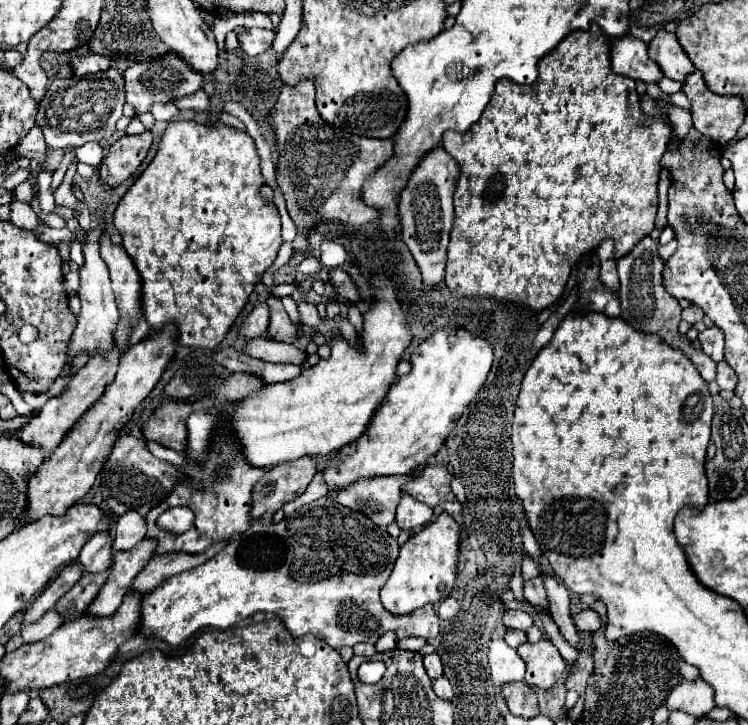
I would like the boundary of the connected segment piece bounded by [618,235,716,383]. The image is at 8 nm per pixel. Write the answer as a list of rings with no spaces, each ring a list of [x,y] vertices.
[[[650,235],[642,237],[636,247],[630,251],[628,259],[620,257],[618,259],[618,275],[620,275],[620,303],[622,303],[622,317],[638,331],[644,333],[656,333],[660,335],[668,345],[684,351],[686,357],[690,357],[690,361],[694,361],[696,369],[700,371],[704,381],[716,381],[716,361],[712,357],[708,357],[702,349],[694,349],[692,341],[682,335],[678,331],[678,323],[680,323],[680,313],[682,307],[678,303],[676,297],[672,297],[662,283],[662,273],[664,273],[664,261],[658,257],[658,247],[660,243],[656,239],[652,239]]]

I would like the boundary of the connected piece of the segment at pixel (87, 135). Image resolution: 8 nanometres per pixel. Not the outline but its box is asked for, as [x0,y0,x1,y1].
[36,71,126,149]

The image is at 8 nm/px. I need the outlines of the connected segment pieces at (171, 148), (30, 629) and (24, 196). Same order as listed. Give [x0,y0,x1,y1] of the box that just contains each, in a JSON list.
[[114,121,282,349],[21,610,64,644],[10,175,34,205]]

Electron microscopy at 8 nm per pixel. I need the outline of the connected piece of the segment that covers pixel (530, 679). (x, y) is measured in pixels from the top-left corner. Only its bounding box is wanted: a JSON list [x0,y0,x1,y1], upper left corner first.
[518,639,566,689]

